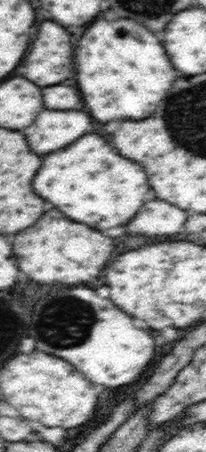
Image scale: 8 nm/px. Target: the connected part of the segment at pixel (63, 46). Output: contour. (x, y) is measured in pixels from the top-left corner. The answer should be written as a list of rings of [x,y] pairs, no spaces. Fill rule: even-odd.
[[[43,21],[17,73],[39,87],[69,79],[73,75],[73,43],[67,29],[55,21]]]

